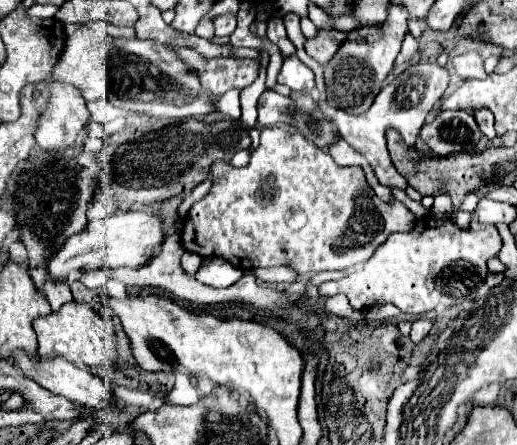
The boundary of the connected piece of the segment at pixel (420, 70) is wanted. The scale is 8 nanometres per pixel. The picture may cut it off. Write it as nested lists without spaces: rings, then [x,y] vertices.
[[[417,64],[407,68],[405,72],[401,72],[391,84],[387,84],[379,96],[375,98],[373,106],[359,116],[351,116],[343,110],[339,110],[333,116],[333,126],[339,130],[341,138],[359,154],[363,154],[369,162],[369,166],[373,168],[377,180],[383,186],[399,186],[399,188],[407,188],[407,178],[395,168],[395,164],[391,162],[389,150],[387,150],[387,128],[393,126],[401,138],[405,140],[405,144],[409,148],[415,148],[417,142],[417,134],[421,130],[421,126],[425,124],[425,118],[429,114],[429,110],[435,106],[435,102],[443,96],[445,88],[449,84],[449,72],[447,68],[441,68],[437,64]]]

